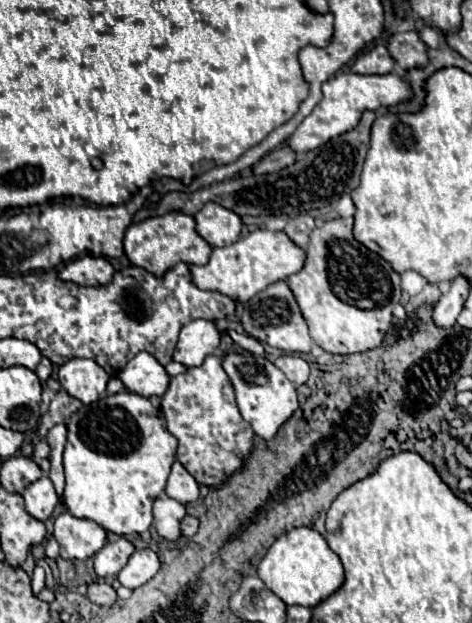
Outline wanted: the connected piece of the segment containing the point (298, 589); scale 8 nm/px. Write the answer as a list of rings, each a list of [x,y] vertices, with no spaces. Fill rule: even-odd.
[[[297,527],[289,533],[281,535],[261,559],[257,573],[261,581],[271,589],[285,605],[301,605],[301,607],[315,607],[321,599],[327,599],[337,587],[341,587],[343,579],[343,565],[341,559],[331,551],[325,537],[309,527]]]

